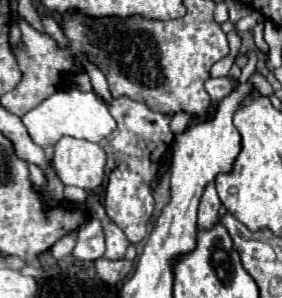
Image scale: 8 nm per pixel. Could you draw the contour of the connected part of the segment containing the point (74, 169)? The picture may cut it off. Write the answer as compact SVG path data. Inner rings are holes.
M64 136L54 146L52 166L66 186L96 190L104 180L106 152L88 140Z

